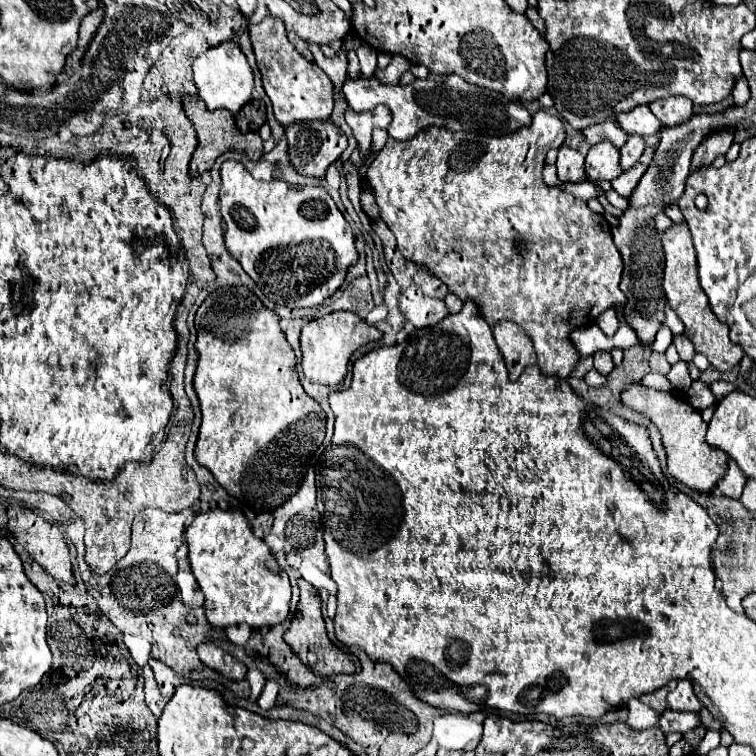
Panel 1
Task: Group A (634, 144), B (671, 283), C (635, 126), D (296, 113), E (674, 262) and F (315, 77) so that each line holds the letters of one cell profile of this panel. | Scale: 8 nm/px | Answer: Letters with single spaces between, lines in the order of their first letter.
A
B E
C
D F

